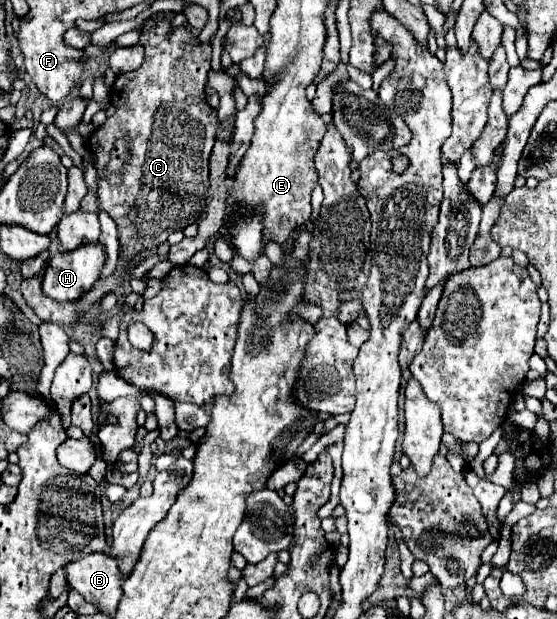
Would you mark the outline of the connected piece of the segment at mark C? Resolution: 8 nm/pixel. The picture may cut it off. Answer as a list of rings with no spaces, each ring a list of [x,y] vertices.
[[[167,16],[155,26],[151,22],[145,24],[145,32],[141,34],[139,41],[145,46],[143,64],[133,72],[117,76],[115,86],[111,88],[111,104],[115,106],[115,114],[107,118],[107,122],[99,126],[87,140],[99,168],[109,162],[109,152],[117,138],[129,136],[133,140],[129,146],[129,166],[125,166],[121,174],[109,174],[105,178],[99,178],[99,204],[117,222],[121,252],[125,256],[135,256],[145,248],[153,250],[163,244],[171,232],[183,230],[185,226],[197,222],[197,218],[205,210],[205,202],[209,196],[209,156],[219,130],[217,110],[205,102],[207,72],[211,70],[211,62],[207,60],[211,58],[211,48],[199,46],[199,40],[193,38],[191,32],[185,28],[169,32],[171,18],[173,16]]]

